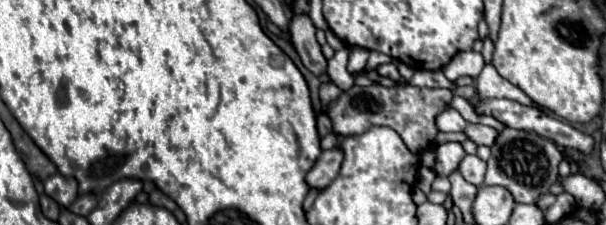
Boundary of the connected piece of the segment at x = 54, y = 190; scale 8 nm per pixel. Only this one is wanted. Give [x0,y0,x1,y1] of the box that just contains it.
[44,173,78,207]

